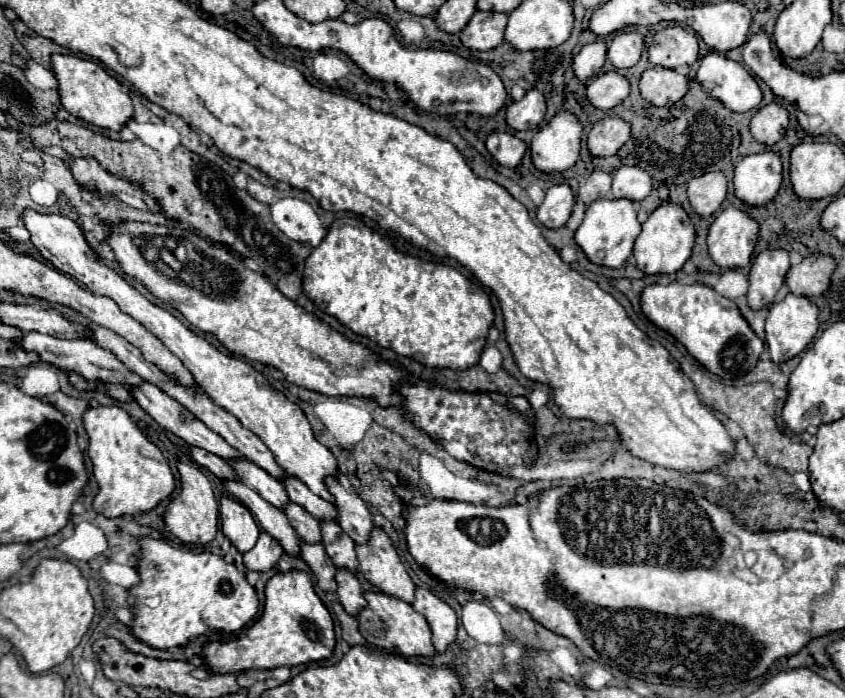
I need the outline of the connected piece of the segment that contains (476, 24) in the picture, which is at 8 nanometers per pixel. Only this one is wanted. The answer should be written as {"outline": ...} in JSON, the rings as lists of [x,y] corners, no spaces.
{"outline":[[[477,11],[461,31],[461,43],[467,49],[489,51],[503,41],[503,31],[507,25],[505,13],[485,13]]]}

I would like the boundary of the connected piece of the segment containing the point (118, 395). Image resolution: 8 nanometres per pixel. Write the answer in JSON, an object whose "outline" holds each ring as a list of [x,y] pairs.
{"outline":[[[105,385],[105,389],[117,401],[133,401],[133,397],[129,395],[129,391],[123,389],[123,385]]]}

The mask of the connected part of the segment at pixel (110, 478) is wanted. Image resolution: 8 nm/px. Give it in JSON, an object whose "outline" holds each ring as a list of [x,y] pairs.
{"outline":[[[117,405],[89,407],[83,413],[83,427],[89,435],[87,455],[93,463],[93,477],[99,491],[93,499],[93,509],[105,517],[137,515],[151,511],[159,501],[175,489],[173,473],[161,451],[147,441],[139,427],[129,419],[129,415]]]}

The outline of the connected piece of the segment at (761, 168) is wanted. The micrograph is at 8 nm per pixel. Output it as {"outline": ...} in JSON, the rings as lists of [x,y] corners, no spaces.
{"outline":[[[773,151],[743,157],[733,173],[735,197],[749,207],[765,207],[781,187],[781,159]]]}

